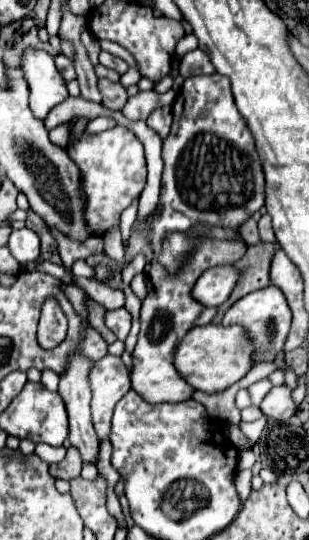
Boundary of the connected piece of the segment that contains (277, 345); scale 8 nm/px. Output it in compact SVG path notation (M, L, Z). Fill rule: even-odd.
M264 288L264 290L256 290L246 294L244 298L240 298L234 306L228 308L228 312L222 318L224 326L232 326L238 324L248 332L248 342L254 346L252 352L252 364L260 364L260 362L274 362L276 354L284 350L284 342L290 330L290 320L292 320L292 312L288 312L288 304L284 300L284 294L280 292L280 288Z

